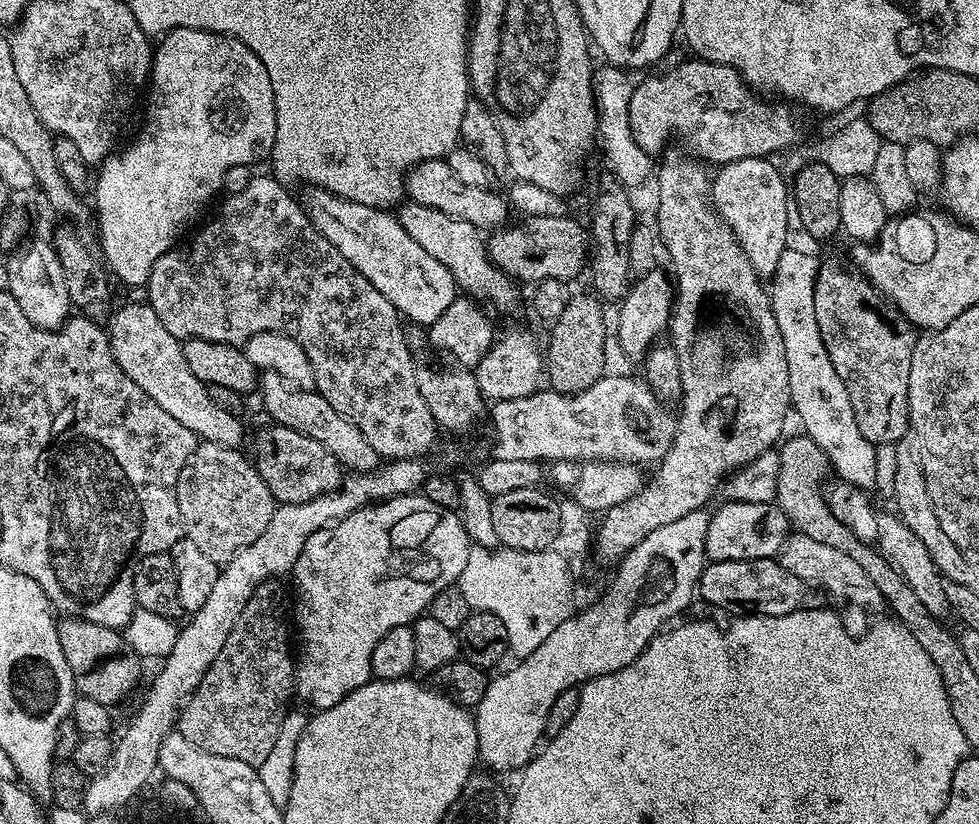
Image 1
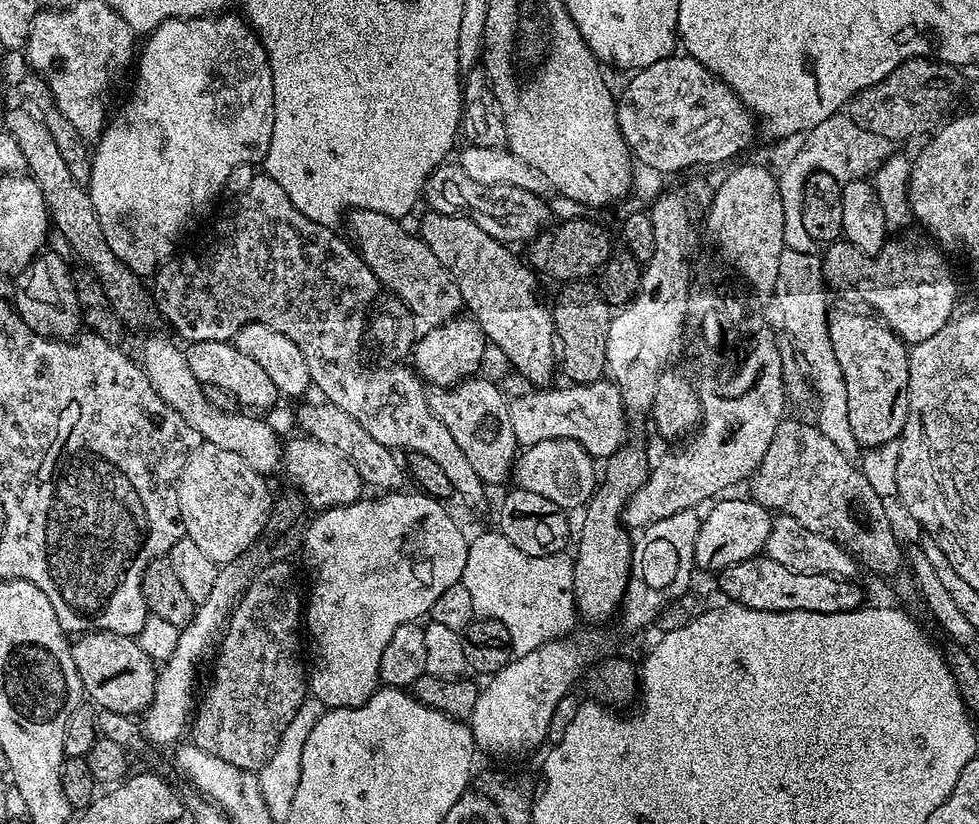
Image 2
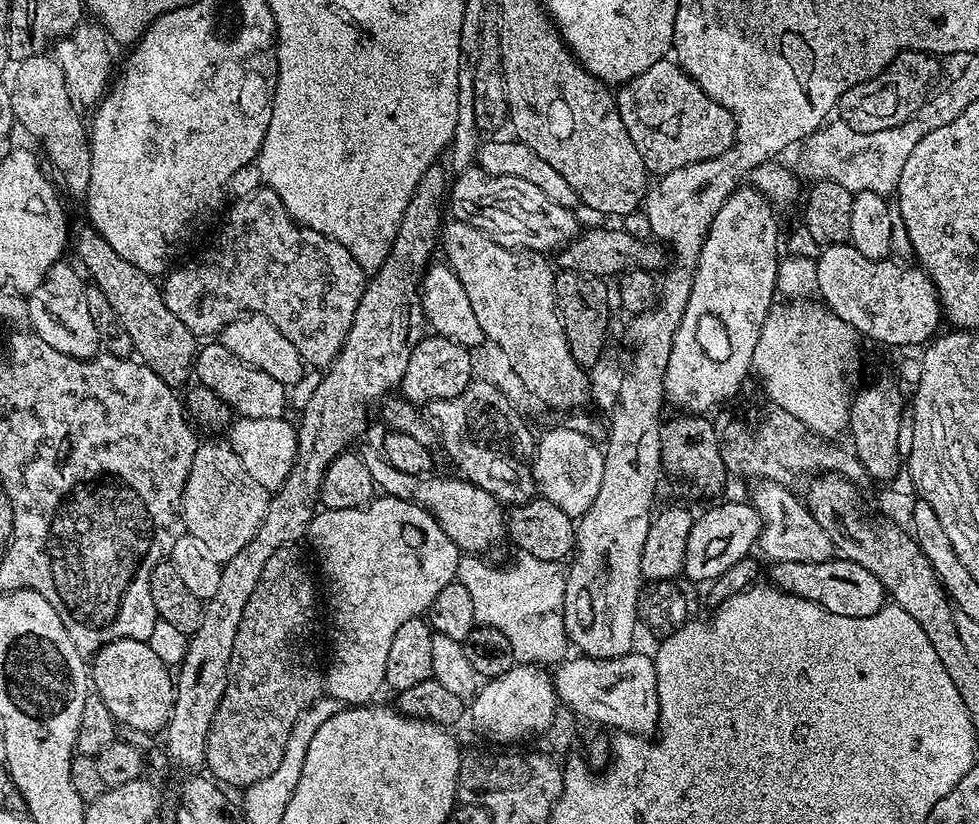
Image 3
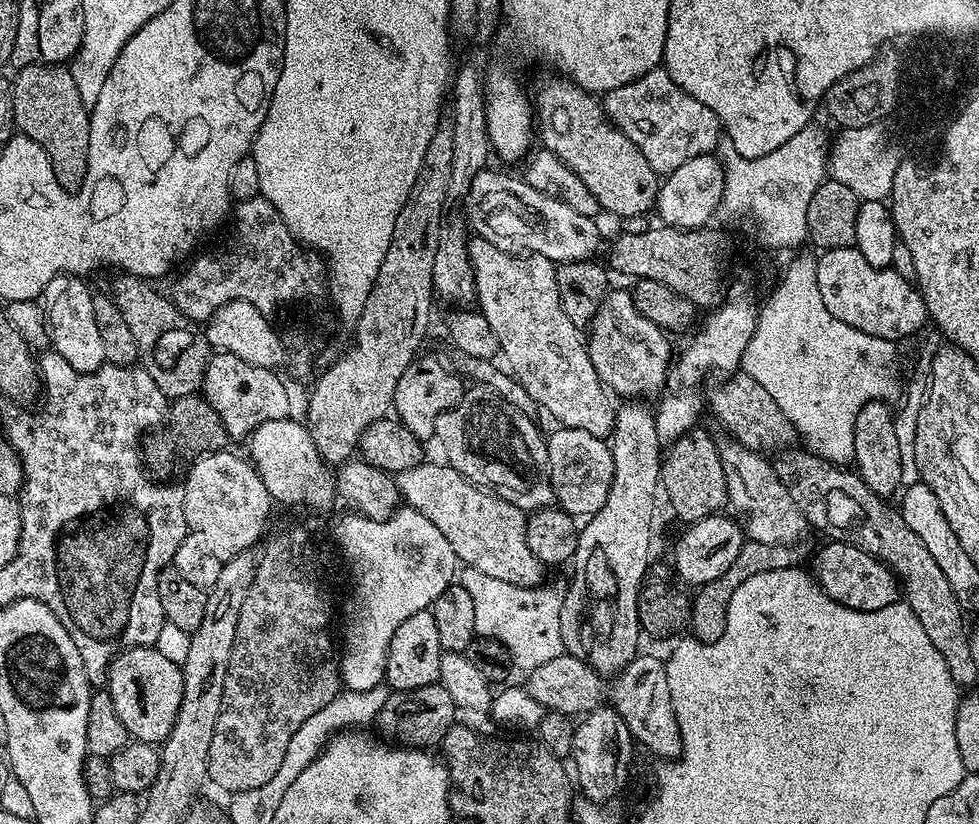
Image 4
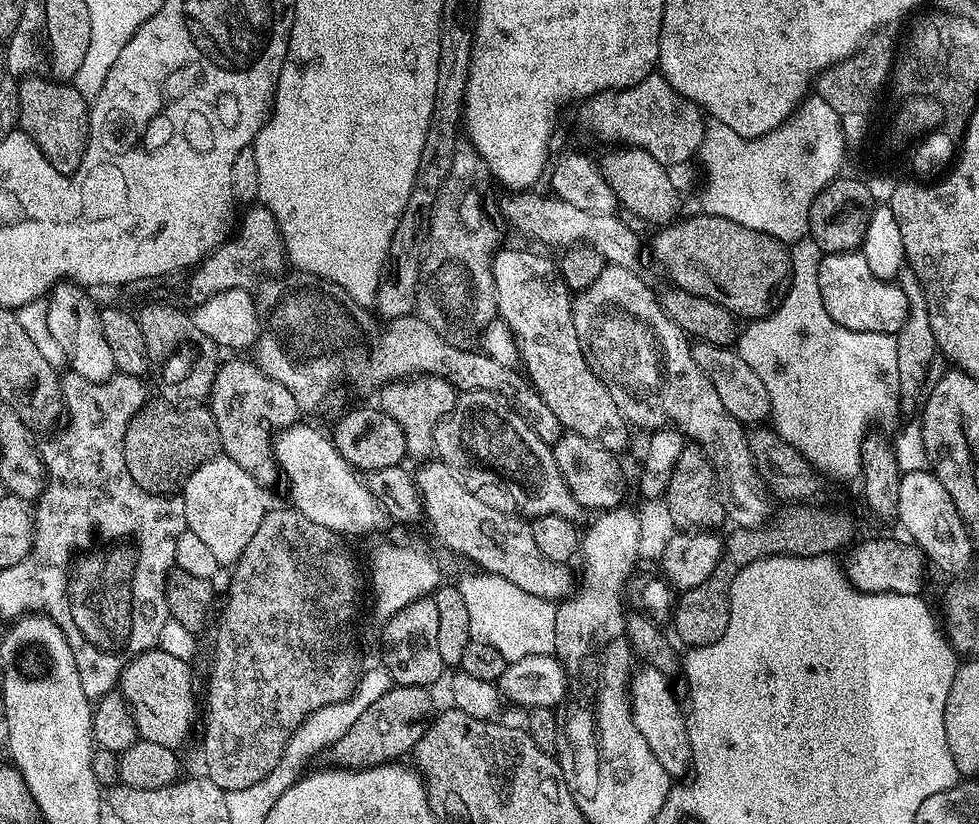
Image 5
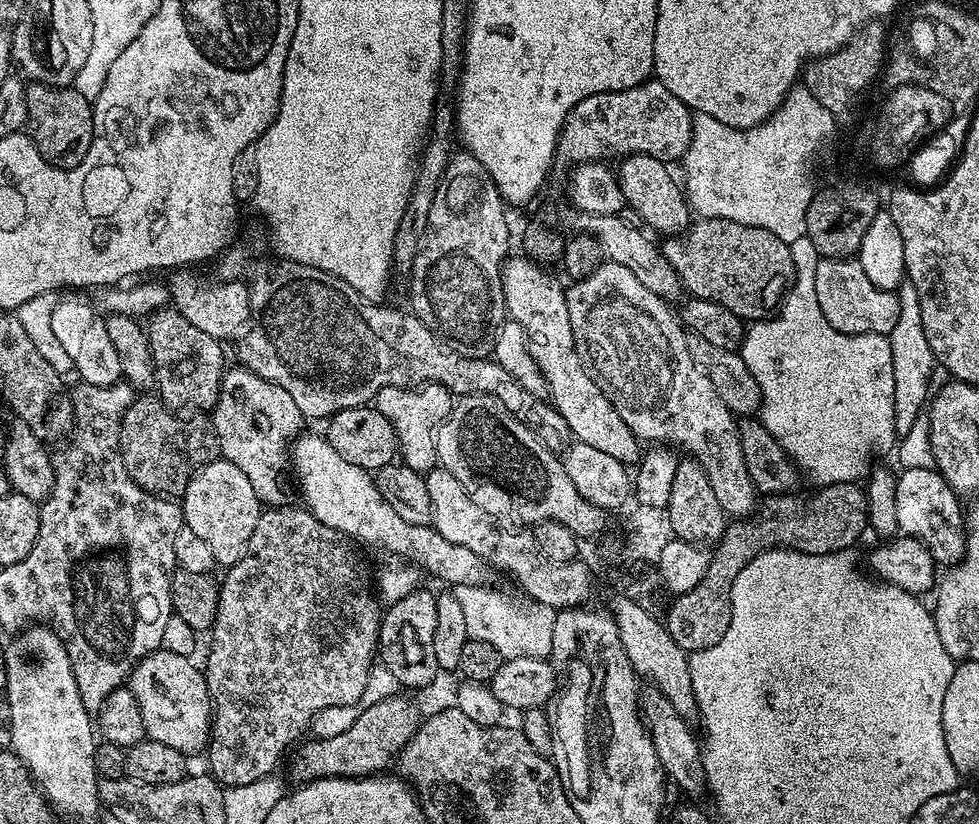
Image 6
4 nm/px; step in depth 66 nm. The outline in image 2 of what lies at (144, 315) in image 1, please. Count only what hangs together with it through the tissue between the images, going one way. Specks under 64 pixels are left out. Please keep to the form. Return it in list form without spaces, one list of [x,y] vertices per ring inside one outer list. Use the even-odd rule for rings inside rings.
[[[152,336],[140,348],[138,363],[143,368],[144,373],[150,378],[154,390],[163,398],[170,407],[194,430],[198,430],[201,441],[205,444],[222,446],[222,450],[230,450],[230,454],[238,454],[255,472],[269,474],[281,467],[282,464],[282,444],[276,441],[276,432],[264,420],[255,420],[255,415],[245,414],[243,411],[232,412],[214,406],[205,385],[194,378],[193,372],[188,365],[188,357],[183,351],[180,352],[168,340],[163,340],[160,336]]]

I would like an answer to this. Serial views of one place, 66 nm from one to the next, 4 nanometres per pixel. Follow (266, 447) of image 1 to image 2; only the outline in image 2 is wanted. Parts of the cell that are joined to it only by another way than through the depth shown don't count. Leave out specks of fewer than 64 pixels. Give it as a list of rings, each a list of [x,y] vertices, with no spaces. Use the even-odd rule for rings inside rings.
[[[303,434],[297,435],[297,440],[285,443],[282,448],[282,472],[288,475],[288,480],[298,489],[299,495],[303,496],[304,503],[309,509],[323,510],[325,508],[337,508],[353,504],[361,499],[366,485],[363,478],[330,446],[313,440]]]

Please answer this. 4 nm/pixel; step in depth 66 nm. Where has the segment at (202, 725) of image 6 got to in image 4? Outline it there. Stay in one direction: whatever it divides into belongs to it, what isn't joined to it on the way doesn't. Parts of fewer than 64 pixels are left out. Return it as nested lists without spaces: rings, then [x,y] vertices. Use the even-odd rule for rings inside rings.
[[[155,646],[127,648],[113,658],[106,677],[106,691],[129,737],[141,744],[153,746],[163,745],[170,734],[174,720],[178,718],[178,706],[182,706],[183,689],[184,674],[181,665],[158,654]]]

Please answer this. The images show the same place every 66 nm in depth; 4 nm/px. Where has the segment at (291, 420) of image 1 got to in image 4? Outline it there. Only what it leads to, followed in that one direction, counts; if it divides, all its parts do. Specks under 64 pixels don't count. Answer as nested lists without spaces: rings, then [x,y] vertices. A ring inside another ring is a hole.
[[[425,462],[395,473],[403,503],[438,526],[438,531],[446,537],[446,542],[450,542],[450,550],[454,550],[461,565],[518,587],[543,585],[546,566],[534,558],[530,546],[526,546],[525,512],[469,480],[446,462],[439,463]]]

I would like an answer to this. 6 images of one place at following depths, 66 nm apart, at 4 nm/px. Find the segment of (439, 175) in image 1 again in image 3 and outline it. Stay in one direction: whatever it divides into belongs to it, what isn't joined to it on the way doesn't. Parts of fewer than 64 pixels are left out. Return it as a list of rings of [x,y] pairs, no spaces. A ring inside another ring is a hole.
[[[478,166],[465,168],[457,176],[460,177],[451,181],[446,196],[450,212],[452,208],[451,215],[457,220],[467,220],[482,230],[482,234],[498,242],[498,246],[552,254],[576,239],[578,223],[573,209],[558,206],[558,202],[550,202],[550,198],[546,198],[538,186],[522,182],[522,178],[491,176]]]

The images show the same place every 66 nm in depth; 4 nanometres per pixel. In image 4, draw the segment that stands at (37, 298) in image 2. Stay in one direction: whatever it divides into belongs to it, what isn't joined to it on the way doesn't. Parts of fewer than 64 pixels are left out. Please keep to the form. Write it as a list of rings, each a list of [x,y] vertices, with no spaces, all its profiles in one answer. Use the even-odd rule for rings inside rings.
[[[61,274],[44,288],[42,307],[44,324],[48,328],[48,343],[51,351],[62,354],[70,366],[79,372],[96,372],[106,363],[106,349],[102,347],[102,334],[98,322],[94,322],[94,295],[79,276]]]

